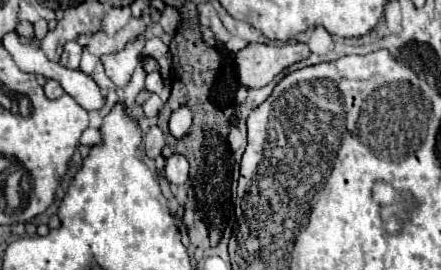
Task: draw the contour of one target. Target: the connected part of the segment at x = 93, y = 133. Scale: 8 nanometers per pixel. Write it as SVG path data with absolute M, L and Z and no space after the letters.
M86 129L80 137L80 143L82 145L88 145L88 147L94 147L94 145L102 145L102 133L100 129Z

